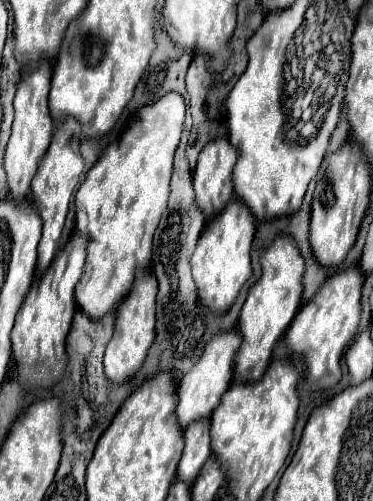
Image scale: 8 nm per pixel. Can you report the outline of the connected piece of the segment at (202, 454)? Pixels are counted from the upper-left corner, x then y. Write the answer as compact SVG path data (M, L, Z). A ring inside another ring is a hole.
M200 419L184 429L184 453L178 463L178 479L192 485L200 467L210 457L210 419Z

